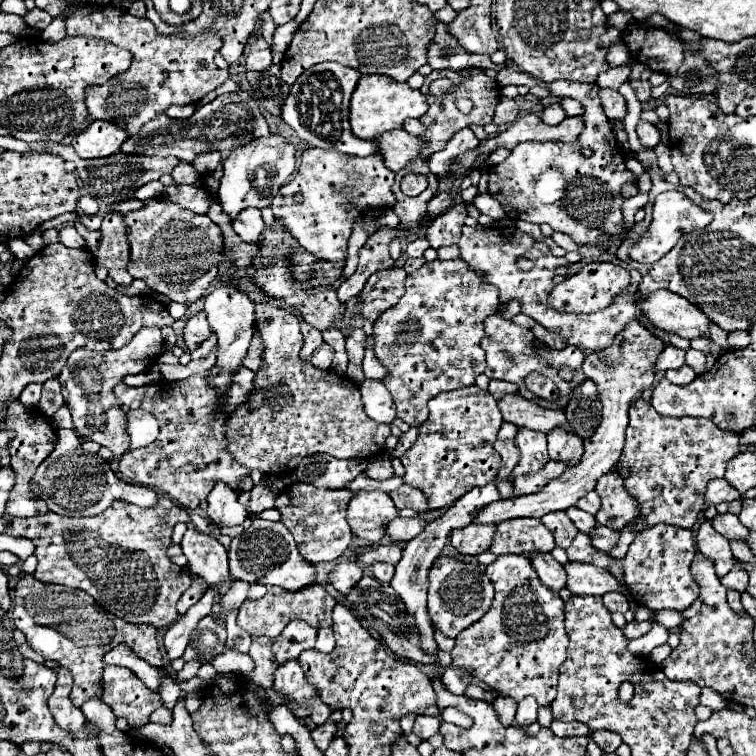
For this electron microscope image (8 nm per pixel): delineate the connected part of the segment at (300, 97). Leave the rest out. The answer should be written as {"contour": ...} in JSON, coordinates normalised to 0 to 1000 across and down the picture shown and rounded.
{"contour":[[[429,81],[415,86],[413,91],[402,94],[392,110],[384,118],[384,126],[378,128],[376,139],[373,139],[373,157],[389,171],[389,176],[405,187],[413,194],[423,194],[423,197],[442,197],[450,202],[460,202],[460,205],[474,205],[474,208],[484,208],[484,205],[497,205],[500,202],[500,192],[495,192],[495,187],[479,187],[471,184],[463,173],[463,163],[460,163],[460,139],[463,139],[463,126],[471,115],[476,104],[476,94],[450,86],[450,83],[439,83],[439,81]]]}

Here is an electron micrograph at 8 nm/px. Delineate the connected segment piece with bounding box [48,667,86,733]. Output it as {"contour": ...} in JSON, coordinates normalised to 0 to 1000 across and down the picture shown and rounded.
{"contour":[[[77,885],[77,901],[69,922],[63,925],[63,935],[69,938],[71,954],[85,964],[87,970],[103,970],[106,962],[114,956],[111,943],[95,933],[93,927],[93,909],[95,909],[95,893],[90,885]]]}

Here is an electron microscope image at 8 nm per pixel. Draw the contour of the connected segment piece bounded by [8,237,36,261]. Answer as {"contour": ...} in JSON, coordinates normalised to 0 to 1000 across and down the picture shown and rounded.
{"contour":[[[29,313],[16,316],[16,319],[11,321],[11,327],[16,329],[16,335],[21,335],[21,343],[26,343],[26,345],[34,345],[34,343],[40,343],[40,340],[48,335]]]}

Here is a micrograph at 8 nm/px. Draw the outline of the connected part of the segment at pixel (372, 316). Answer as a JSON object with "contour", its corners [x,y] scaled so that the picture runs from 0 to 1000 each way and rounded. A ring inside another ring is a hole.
{"contour":[[[516,353],[489,364],[484,380],[476,388],[479,419],[484,419],[487,425],[497,425],[513,406],[524,403],[534,390],[537,366],[540,364],[532,353]]]}

